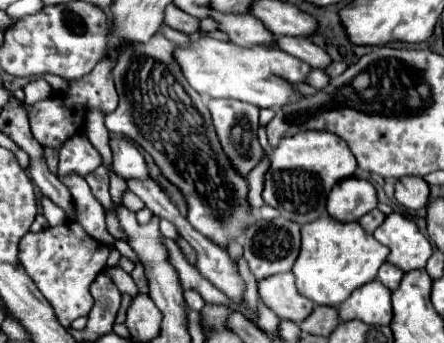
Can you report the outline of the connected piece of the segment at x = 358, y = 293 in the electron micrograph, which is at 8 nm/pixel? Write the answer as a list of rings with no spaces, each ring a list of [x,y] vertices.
[[[370,281],[356,289],[340,307],[340,319],[360,319],[370,325],[388,325],[392,321],[392,303],[390,289],[380,281]]]

